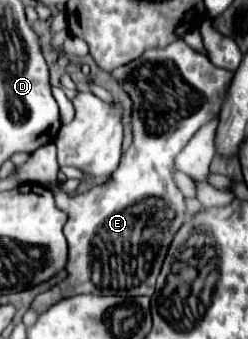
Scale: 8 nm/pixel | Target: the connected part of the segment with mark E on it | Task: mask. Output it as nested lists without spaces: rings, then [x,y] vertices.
[[[176,39],[164,49],[146,51],[136,61],[112,71],[112,75],[120,81],[122,89],[134,101],[134,115],[132,115],[134,141],[132,147],[122,155],[118,169],[112,173],[112,177],[106,183],[96,185],[86,193],[72,195],[66,199],[66,205],[62,205],[62,209],[68,215],[68,223],[64,227],[64,235],[68,239],[68,263],[66,263],[68,277],[66,281],[60,281],[52,289],[40,293],[32,301],[32,309],[38,315],[46,313],[46,309],[56,305],[58,301],[80,293],[122,295],[122,297],[128,295],[150,297],[154,293],[156,277],[160,273],[168,245],[186,219],[184,195],[180,193],[180,189],[172,179],[174,157],[182,151],[182,147],[186,147],[190,137],[202,125],[206,125],[212,117],[218,115],[228,83],[232,81],[230,71],[212,65],[212,61],[206,55],[194,51],[182,39]]]

